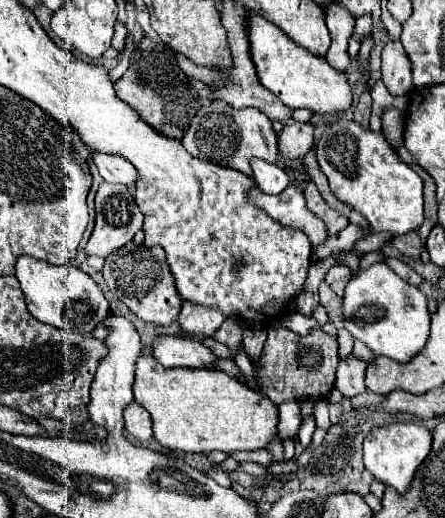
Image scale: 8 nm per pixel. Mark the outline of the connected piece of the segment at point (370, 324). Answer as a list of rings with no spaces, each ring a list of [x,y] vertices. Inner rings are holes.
[[[385,262],[359,270],[343,290],[345,328],[355,340],[361,340],[375,356],[389,356],[397,362],[409,362],[429,338],[427,298],[417,288],[399,278]]]

